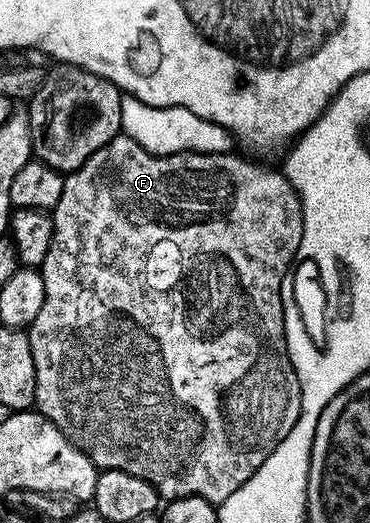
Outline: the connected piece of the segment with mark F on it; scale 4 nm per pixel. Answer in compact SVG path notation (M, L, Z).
M119 133L103 149L91 153L87 161L78 169L70 171L65 175L63 185L63 197L59 197L59 205L52 209L53 217L53 240L51 249L47 249L47 257L39 268L43 277L43 309L39 309L39 317L27 329L29 340L31 341L31 355L35 357L35 404L36 410L42 415L46 415L51 422L58 427L64 435L73 442L101 471L126 471L135 477L143 477L143 481L157 490L158 496L162 500L182 499L183 497L203 497L208 503L219 505L239 489L267 461L267 457L291 433L295 421L299 421L299 413L303 405L301 396L301 382L295 373L295 369L289 360L289 350L285 340L285 318L283 317L283 301L281 300L281 286L285 280L285 275L293 263L295 253L299 249L299 241L303 237L303 209L301 208L301 197L297 190L291 185L291 181L280 170L272 171L269 167L264 167L261 163L252 163L249 159L240 159L237 153L226 153L224 155L195 155L186 153L184 155L152 155L147 149L143 149L134 141L130 135Z

